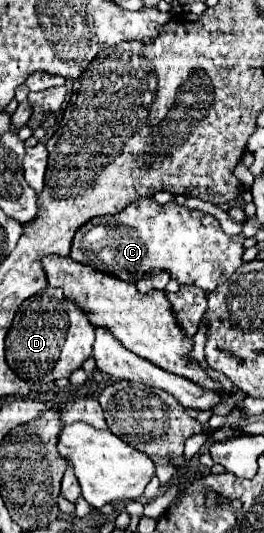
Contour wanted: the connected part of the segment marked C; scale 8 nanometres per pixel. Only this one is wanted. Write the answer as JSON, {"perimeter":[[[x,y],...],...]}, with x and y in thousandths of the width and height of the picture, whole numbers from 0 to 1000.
{"perimeter":[[[564,368],[496,379],[451,398],[451,413],[428,405],[375,405],[307,424],[277,447],[269,484],[481,529],[519,529],[580,507],[625,507],[678,533],[739,533],[799,548],[920,495],[920,454],[920,439],[852,439],[822,409],[777,398],[716,394],[670,379],[610,386]]]}

